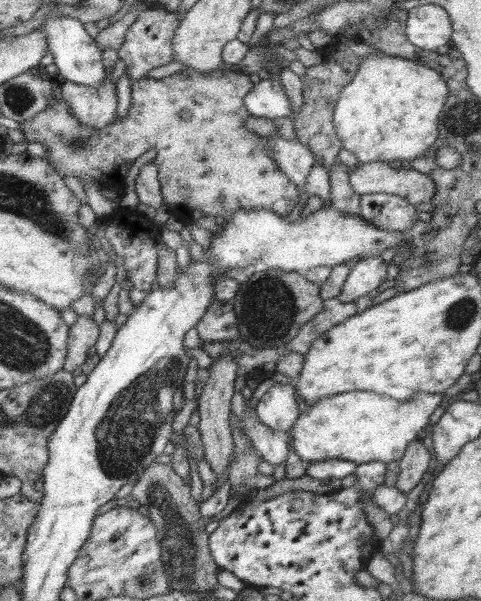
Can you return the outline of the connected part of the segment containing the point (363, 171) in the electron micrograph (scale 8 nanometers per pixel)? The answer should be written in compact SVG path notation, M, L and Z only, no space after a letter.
M384 162L360 163L358 168L349 172L349 183L359 195L378 194L378 192L398 195L408 199L411 206L432 202L434 191L436 191L434 182L426 174L414 169L390 168L389 164Z

